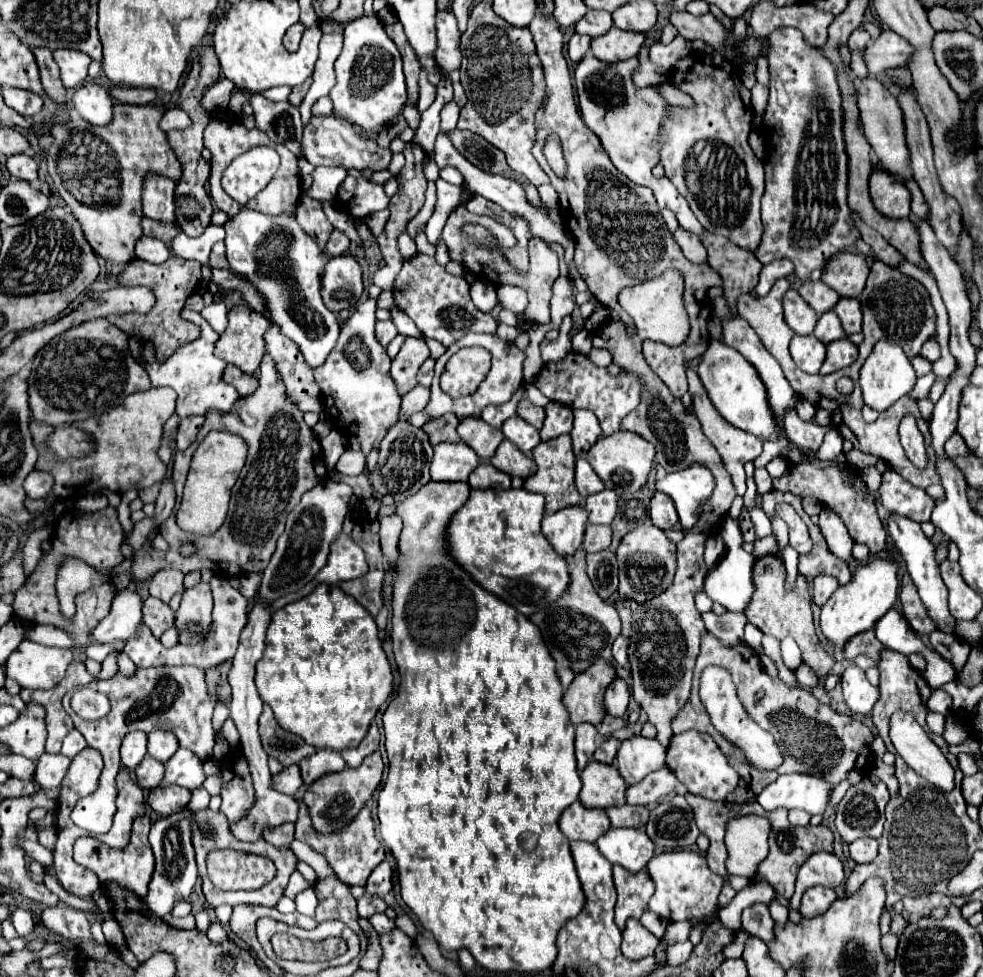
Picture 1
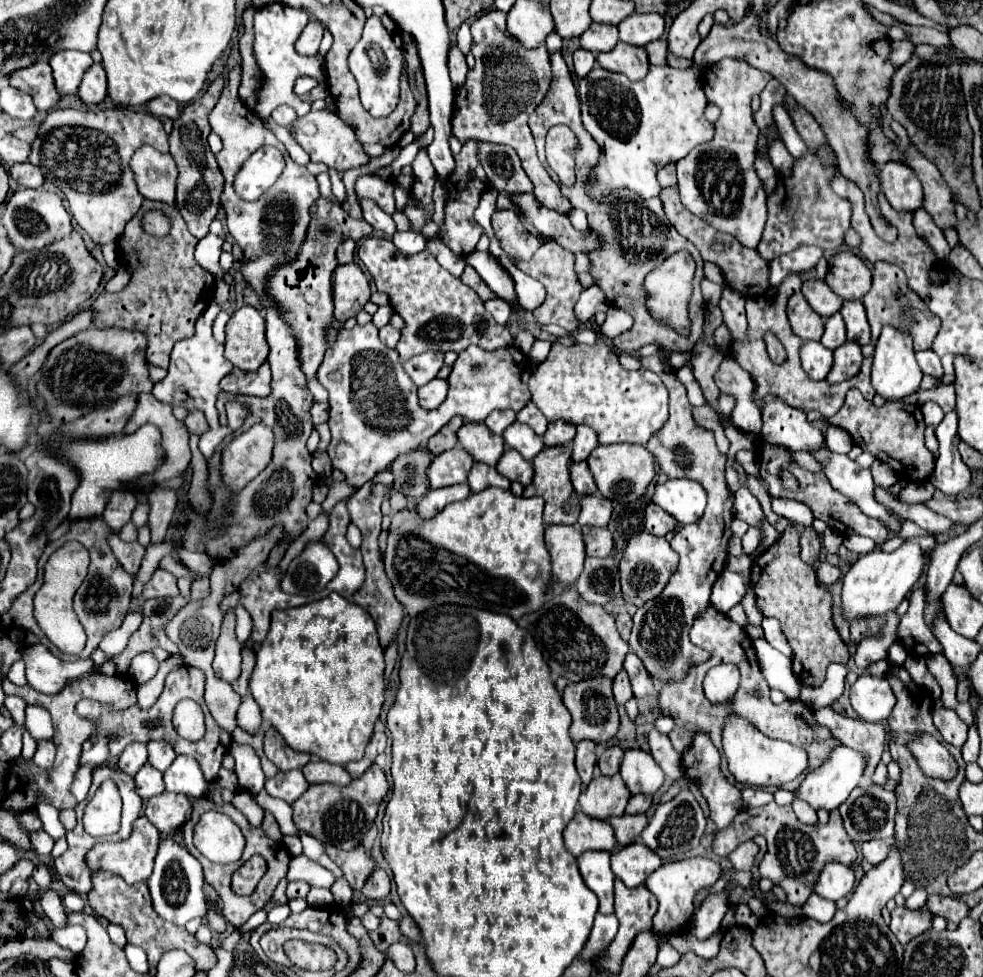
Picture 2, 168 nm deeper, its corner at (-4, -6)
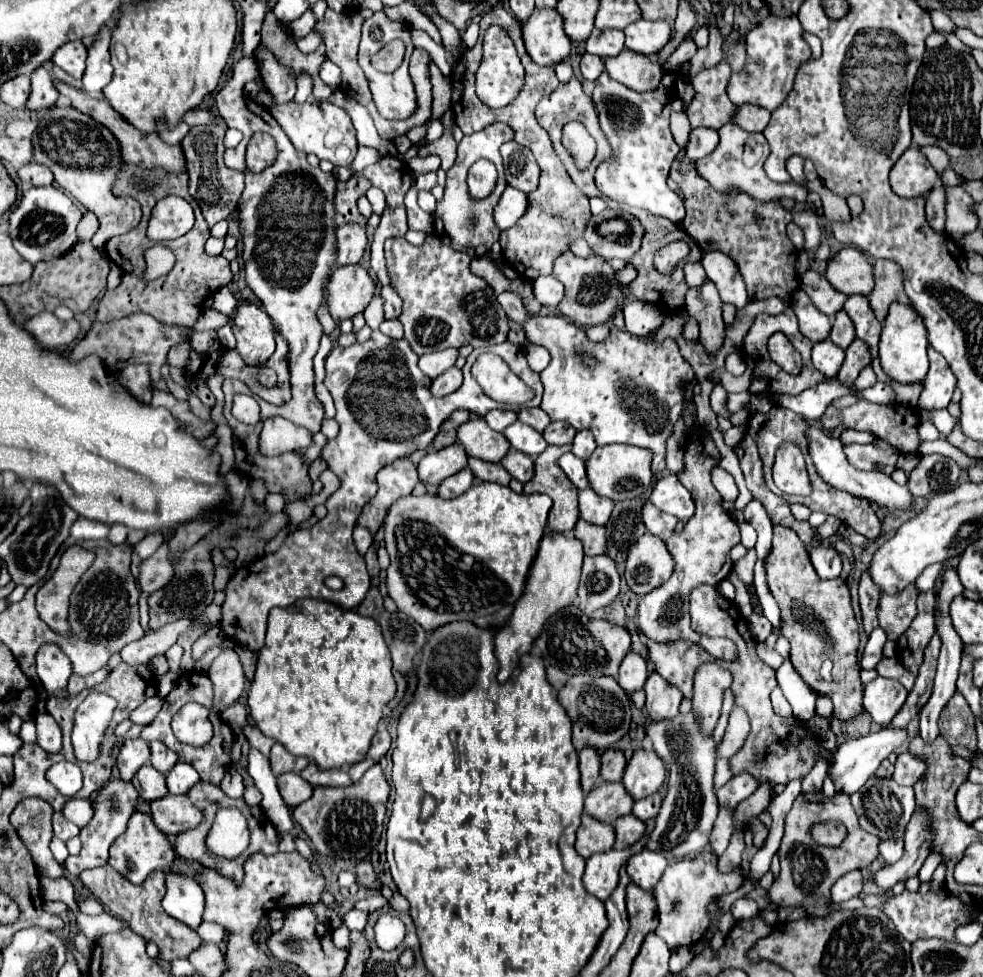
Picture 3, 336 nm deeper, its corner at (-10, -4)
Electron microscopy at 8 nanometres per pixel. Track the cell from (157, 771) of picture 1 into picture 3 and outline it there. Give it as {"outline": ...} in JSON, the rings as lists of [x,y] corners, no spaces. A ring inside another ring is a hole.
{"outline":[[[141,766],[139,772],[133,776],[133,786],[137,788],[139,796],[143,800],[157,800],[163,798],[167,794],[167,782],[165,782],[165,774],[161,774],[159,770],[153,770],[153,766]]]}

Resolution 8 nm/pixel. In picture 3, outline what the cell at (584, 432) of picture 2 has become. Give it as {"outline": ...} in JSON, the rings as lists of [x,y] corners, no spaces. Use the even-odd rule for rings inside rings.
{"outline":[[[581,430],[581,432],[577,432],[577,436],[575,436],[575,440],[573,440],[573,450],[571,450],[571,452],[573,452],[575,456],[587,460],[587,458],[593,454],[595,448],[597,448],[597,444],[595,444],[593,434],[591,434],[589,430]]]}

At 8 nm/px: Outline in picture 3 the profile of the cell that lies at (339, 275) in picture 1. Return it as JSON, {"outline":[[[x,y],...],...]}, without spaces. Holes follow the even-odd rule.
{"outline":[[[341,266],[329,278],[329,312],[341,322],[363,312],[375,296],[375,282],[369,272],[359,266]]]}

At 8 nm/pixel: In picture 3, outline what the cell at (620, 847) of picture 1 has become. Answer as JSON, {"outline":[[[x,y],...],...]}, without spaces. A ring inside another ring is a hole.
{"outline":[[[643,850],[635,856],[631,856],[625,864],[625,870],[629,878],[643,890],[653,890],[653,886],[659,882],[663,870],[667,866],[667,860],[653,852],[653,850]]]}

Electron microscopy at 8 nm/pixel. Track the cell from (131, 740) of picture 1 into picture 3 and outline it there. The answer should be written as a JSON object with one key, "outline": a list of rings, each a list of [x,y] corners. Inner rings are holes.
{"outline":[[[141,738],[137,740],[125,740],[123,748],[117,758],[117,768],[121,772],[121,780],[131,780],[135,772],[149,762],[149,744]]]}

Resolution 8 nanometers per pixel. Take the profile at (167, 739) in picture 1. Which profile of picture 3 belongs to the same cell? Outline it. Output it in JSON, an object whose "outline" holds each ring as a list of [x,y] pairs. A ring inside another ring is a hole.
{"outline":[[[151,742],[149,744],[149,748],[151,748],[151,764],[153,764],[153,768],[157,768],[159,772],[169,772],[173,766],[175,766],[175,762],[179,760],[179,756],[177,756],[177,752],[173,752],[173,750],[169,750],[165,744],[161,744],[161,742]]]}

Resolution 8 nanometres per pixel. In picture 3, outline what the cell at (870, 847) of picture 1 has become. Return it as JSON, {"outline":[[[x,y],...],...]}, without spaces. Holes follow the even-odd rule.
{"outline":[[[891,838],[891,840],[881,840],[879,842],[879,854],[885,864],[893,864],[903,856],[903,840]]]}

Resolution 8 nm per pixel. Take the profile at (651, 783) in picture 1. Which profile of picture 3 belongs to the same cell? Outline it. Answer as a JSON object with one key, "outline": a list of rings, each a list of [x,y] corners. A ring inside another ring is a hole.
{"outline":[[[653,794],[649,798],[641,798],[633,804],[633,814],[639,818],[639,820],[647,820],[651,816],[655,816],[661,808],[661,796],[659,794]]]}

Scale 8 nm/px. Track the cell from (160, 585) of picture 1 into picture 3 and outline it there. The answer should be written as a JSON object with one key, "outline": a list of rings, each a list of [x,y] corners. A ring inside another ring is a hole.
{"outline":[[[163,544],[149,560],[143,560],[139,572],[139,584],[147,594],[161,590],[167,582],[173,580],[173,564],[167,558],[169,548]]]}

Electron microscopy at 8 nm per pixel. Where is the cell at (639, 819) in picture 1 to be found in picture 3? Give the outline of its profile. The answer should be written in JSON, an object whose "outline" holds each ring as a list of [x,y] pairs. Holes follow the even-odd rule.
{"outline":[[[633,814],[617,818],[613,826],[615,826],[615,834],[617,834],[617,842],[615,842],[617,850],[635,844],[643,836],[643,832],[645,832],[645,822],[641,822]]]}

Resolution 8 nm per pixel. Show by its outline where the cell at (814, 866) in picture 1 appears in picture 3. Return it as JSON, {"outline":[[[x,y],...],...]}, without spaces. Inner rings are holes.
{"outline":[[[853,870],[853,872],[841,876],[841,878],[833,884],[833,888],[831,888],[831,900],[833,900],[833,902],[849,900],[849,898],[853,898],[853,896],[857,896],[857,894],[861,892],[861,886],[863,886],[863,882],[861,882],[861,872],[859,872],[859,870]]]}

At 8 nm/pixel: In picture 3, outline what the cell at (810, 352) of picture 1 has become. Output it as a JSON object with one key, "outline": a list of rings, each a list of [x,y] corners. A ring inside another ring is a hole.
{"outline":[[[823,340],[813,346],[811,356],[813,356],[813,366],[827,378],[833,378],[833,376],[837,376],[841,364],[843,364],[845,352],[839,346],[835,346],[831,340]]]}

